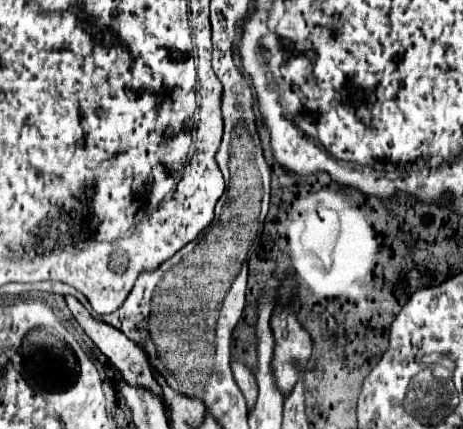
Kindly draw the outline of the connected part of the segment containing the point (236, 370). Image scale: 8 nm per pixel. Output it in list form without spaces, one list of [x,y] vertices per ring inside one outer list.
[[[235,359],[231,367],[233,367],[233,377],[235,377],[239,389],[243,391],[243,395],[245,395],[245,399],[247,399],[247,405],[249,405],[249,409],[251,409],[253,403],[255,403],[255,399],[257,399],[255,375],[253,375],[253,371],[251,371],[243,361],[239,361],[239,359]]]

